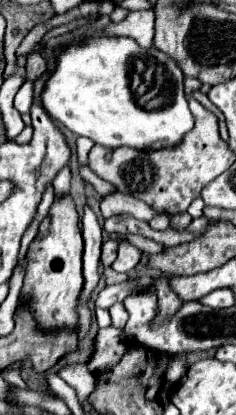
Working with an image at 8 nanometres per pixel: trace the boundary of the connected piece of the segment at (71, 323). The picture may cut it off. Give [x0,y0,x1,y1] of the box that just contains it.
[22,194,82,330]

